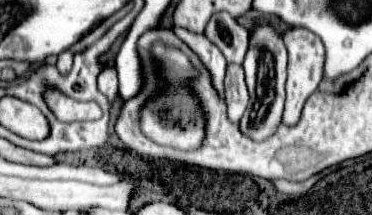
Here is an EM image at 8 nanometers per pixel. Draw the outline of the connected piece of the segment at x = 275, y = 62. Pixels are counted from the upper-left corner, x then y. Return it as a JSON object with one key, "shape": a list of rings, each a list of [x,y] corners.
{"shape":[[[257,19],[253,23],[243,67],[249,89],[249,105],[245,115],[241,117],[241,129],[255,141],[263,141],[277,129],[281,121],[285,105],[285,81],[287,81],[287,49],[283,43],[283,35],[269,21]]]}

